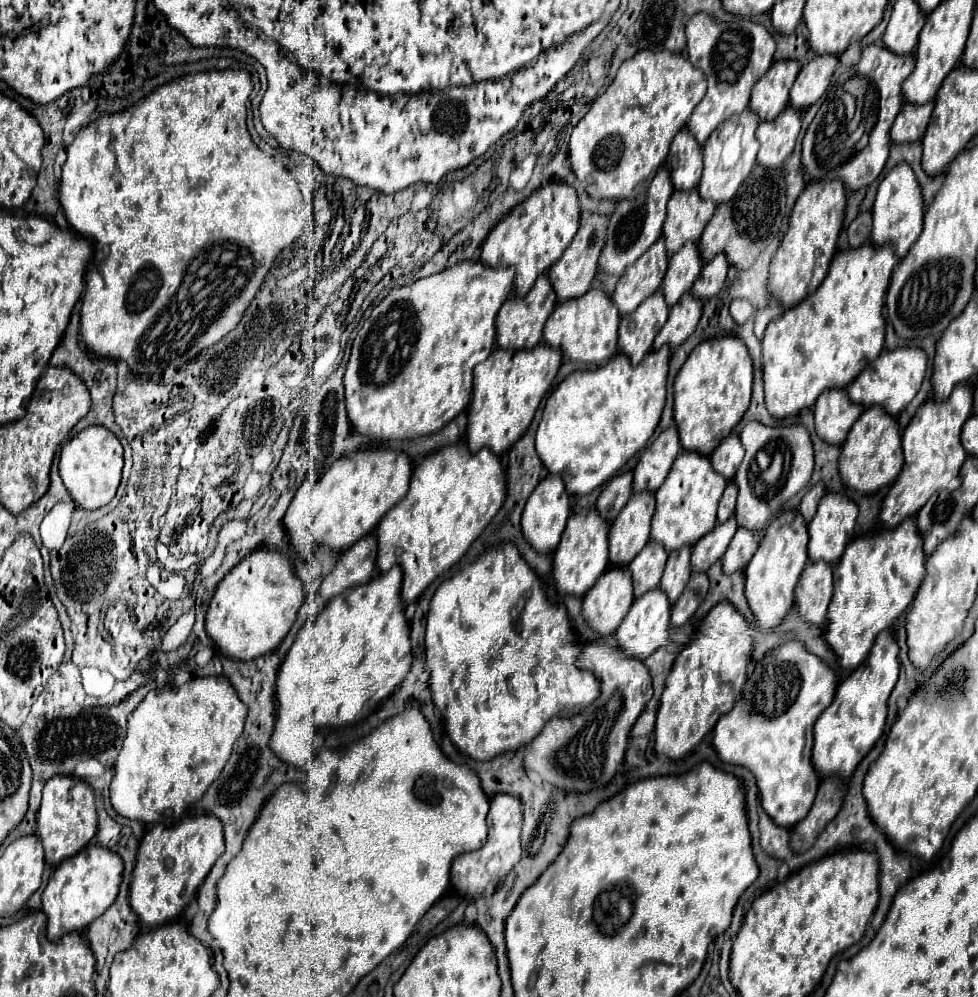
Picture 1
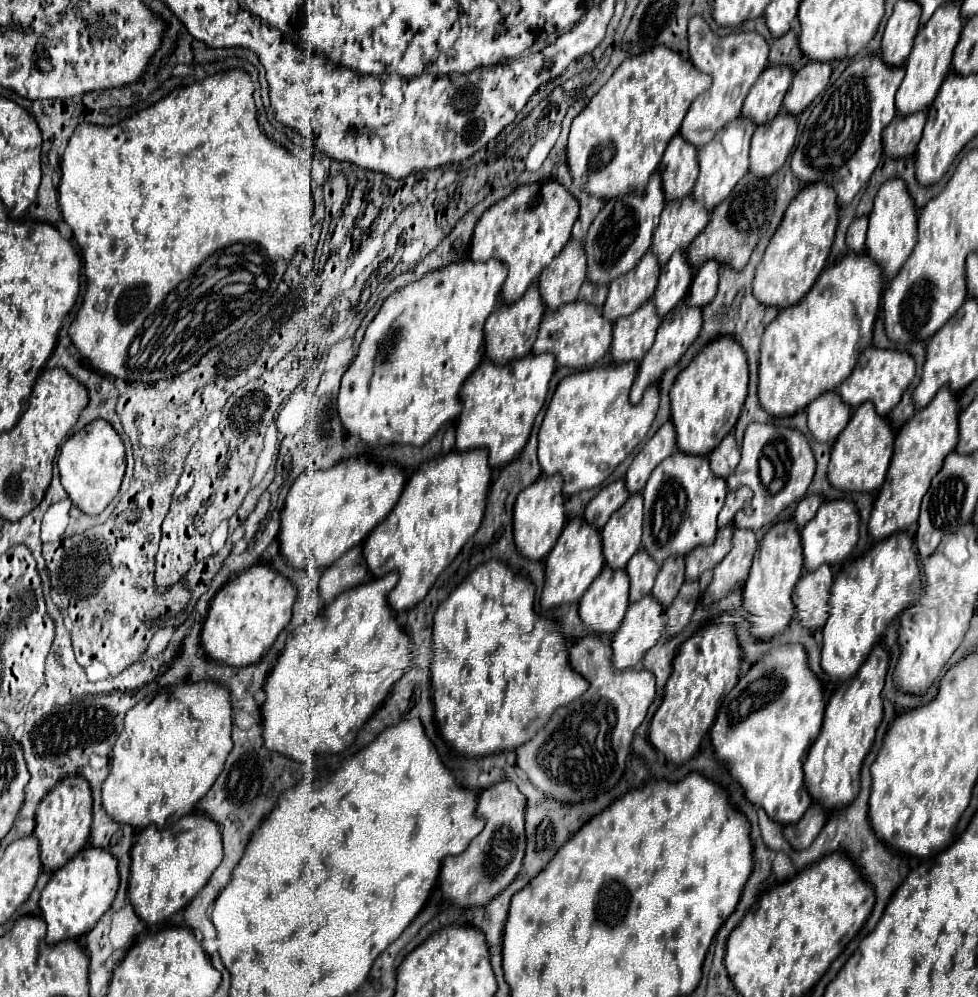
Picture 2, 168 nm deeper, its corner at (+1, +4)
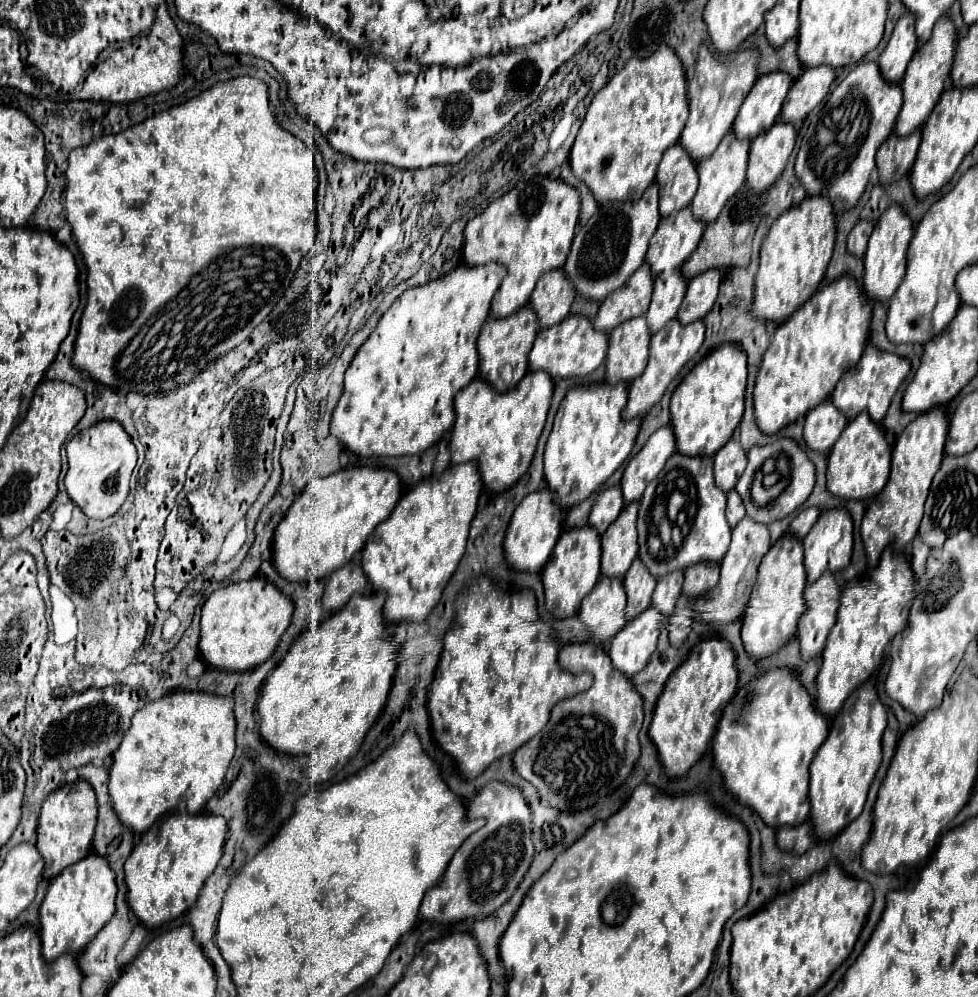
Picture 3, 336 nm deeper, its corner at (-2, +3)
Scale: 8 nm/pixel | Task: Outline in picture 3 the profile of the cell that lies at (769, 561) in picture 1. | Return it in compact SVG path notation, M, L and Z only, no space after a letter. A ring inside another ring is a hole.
M785 534L763 556L763 562L759 566L759 576L751 592L751 600L743 616L741 638L749 656L753 656L755 660L767 658L779 652L789 642L789 638L797 632L797 620L805 612L803 588L805 588L803 546L801 540L797 540L791 534Z

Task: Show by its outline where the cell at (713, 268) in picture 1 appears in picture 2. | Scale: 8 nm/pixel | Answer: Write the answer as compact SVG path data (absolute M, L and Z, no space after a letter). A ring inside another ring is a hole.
M706 261L694 275L694 281L690 285L690 293L686 295L686 303L692 307L704 307L708 305L718 289L718 261Z

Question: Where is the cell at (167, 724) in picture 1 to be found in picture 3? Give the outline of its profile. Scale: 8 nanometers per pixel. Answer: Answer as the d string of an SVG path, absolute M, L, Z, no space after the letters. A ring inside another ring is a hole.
M179 690L155 702L149 702L145 708L135 712L131 728L125 732L117 752L113 752L113 766L109 772L109 796L113 812L117 814L121 824L139 834L149 830L163 814L175 812L183 800L187 812L197 814L223 784L233 752L235 716L233 700L229 696Z

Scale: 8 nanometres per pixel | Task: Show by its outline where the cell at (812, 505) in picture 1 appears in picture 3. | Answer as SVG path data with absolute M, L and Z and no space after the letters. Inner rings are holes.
M807 508L807 510L799 512L799 514L793 518L793 522L791 522L791 526L789 526L789 532L791 532L795 538L801 540L801 538L813 528L813 524L817 522L817 518L819 518L819 510L817 510L817 508Z

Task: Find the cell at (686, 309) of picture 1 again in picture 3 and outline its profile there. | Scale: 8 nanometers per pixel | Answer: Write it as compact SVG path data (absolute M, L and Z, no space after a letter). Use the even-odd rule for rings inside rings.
M671 320L669 324L665 324L665 328L657 334L651 336L651 344L649 344L649 364L645 368L645 372L633 380L633 388L629 384L629 400L627 406L623 410L625 420L631 418L643 418L663 396L663 392L667 390L667 386L671 384L671 380L679 374L679 370L697 354L697 350L701 348L705 338L705 324L701 320L691 322L687 326L683 326L679 320Z

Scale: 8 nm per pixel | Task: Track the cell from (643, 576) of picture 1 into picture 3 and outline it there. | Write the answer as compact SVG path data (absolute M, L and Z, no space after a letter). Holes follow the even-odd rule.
M637 558L629 572L625 574L625 592L627 592L627 608L625 608L625 616L627 620L633 620L635 616L639 616L645 608L649 608L651 604L651 594L655 590L657 578L649 574L649 570L643 566L643 562Z

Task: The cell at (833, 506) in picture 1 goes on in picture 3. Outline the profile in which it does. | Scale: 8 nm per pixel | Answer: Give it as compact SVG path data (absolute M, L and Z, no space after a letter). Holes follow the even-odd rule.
M845 508L821 512L813 530L803 538L803 548L805 548L807 582L817 580L817 576L821 576L827 570L837 572L845 566L849 566L851 552L853 552L853 520L851 520L849 512Z

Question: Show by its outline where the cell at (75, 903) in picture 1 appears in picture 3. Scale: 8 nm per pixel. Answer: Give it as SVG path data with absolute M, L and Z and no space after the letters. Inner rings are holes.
M89 854L87 858L65 868L57 878L51 880L47 896L39 910L41 920L41 946L43 958L53 962L61 954L79 954L85 946L97 936L97 932L111 920L115 914L115 872L109 868L107 860L97 854Z

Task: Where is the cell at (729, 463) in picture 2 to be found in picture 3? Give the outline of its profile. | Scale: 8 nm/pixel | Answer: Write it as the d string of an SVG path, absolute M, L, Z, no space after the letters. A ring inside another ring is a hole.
M731 438L715 456L715 484L723 490L729 492L735 488L737 480L741 478L745 466L747 466L747 454L741 448L741 444Z

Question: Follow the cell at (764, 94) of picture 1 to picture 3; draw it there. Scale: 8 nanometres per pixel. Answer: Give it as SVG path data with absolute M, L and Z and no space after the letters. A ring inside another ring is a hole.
M771 72L757 78L753 92L741 104L733 132L741 140L753 140L753 136L771 128L779 116L781 104L793 84L793 78L785 72Z

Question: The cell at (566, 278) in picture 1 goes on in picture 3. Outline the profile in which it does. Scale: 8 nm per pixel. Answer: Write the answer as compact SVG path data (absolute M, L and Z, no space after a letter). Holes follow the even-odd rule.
M551 270L537 282L529 304L533 304L533 312L537 312L539 326L551 328L561 322L575 300L575 288L563 270Z

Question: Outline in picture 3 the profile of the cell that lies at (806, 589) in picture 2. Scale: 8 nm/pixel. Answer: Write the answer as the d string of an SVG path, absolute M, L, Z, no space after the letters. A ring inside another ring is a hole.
M825 572L819 580L807 584L805 588L807 610L801 616L797 630L797 640L801 644L803 660L817 658L823 652L827 634L835 622L839 598L841 598L841 588L837 586L831 572Z

